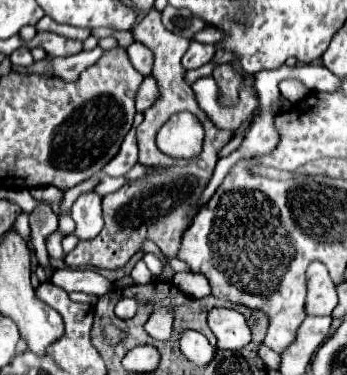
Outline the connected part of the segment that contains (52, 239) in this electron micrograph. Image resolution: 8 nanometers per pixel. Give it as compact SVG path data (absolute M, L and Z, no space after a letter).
M55 230L53 234L47 236L45 244L47 244L47 252L49 252L51 258L63 258L63 248L61 248L63 238L65 238L65 234L59 232L59 230Z

